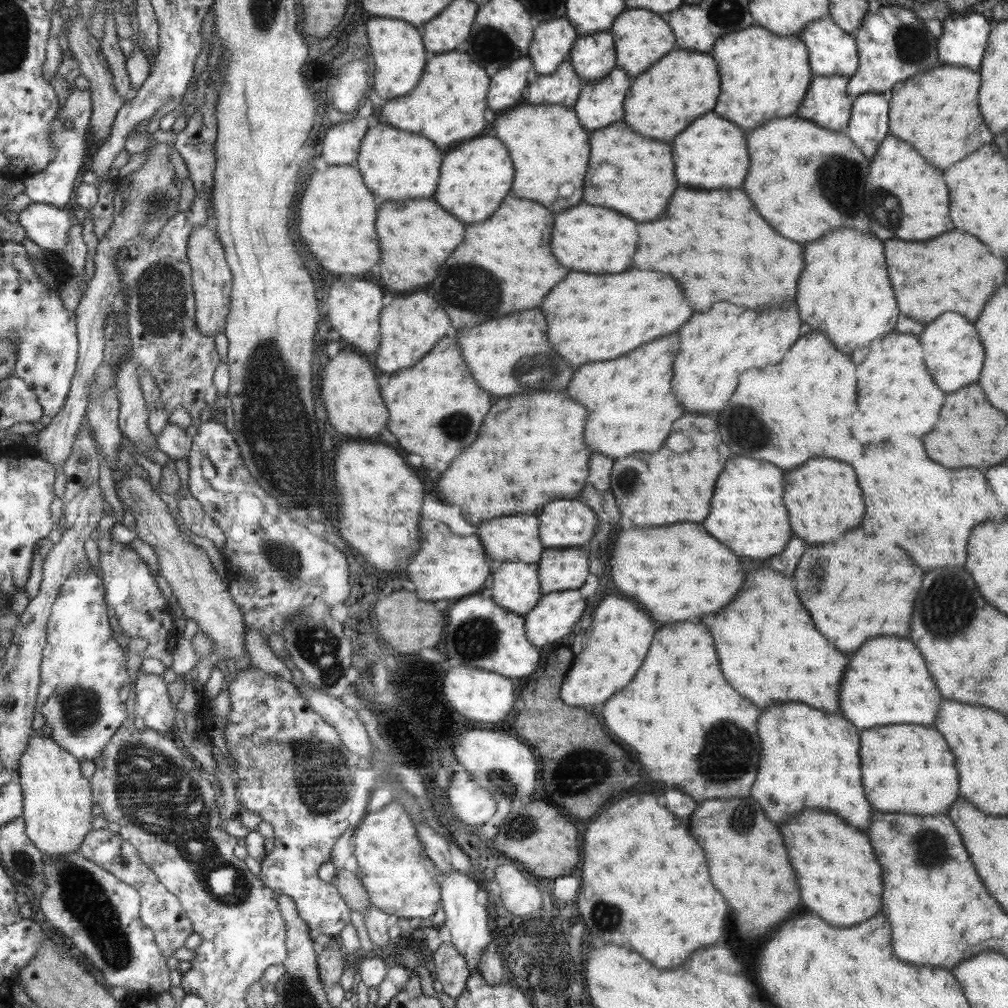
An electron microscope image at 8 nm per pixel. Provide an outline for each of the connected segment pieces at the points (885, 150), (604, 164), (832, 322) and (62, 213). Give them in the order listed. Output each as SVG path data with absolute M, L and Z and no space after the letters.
M888 136L883 140L884 146L879 146L876 158L872 160L872 174L868 174L868 214L872 214L872 226L870 230L874 234L880 234L880 238L900 238L900 240L930 240L936 238L944 232L954 230L950 222L950 212L948 212L948 188L944 182L942 170L932 168L924 158L904 140L896 136Z
M624 122L592 132L592 166L588 166L588 178L584 178L586 204L620 210L620 214L628 214L636 222L650 222L662 216L676 188L668 144L640 136Z
M842 228L824 234L824 238L804 246L804 274L800 274L800 314L814 330L832 334L832 342L848 354L874 338L888 334L900 314L890 286L884 244L862 230Z
M32 201L20 213L20 223L42 249L64 256L73 227L68 208Z

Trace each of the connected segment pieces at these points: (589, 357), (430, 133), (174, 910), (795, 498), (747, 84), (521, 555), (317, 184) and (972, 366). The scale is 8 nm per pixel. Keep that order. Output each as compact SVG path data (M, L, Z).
M628 270L612 276L572 272L568 278L564 278L564 282L560 282L560 286L556 286L556 290L552 290L552 294L548 294L548 298L544 298L544 306L540 308L544 314L548 314L548 342L552 350L556 350L572 368L586 362L618 358L644 342L676 332L692 316L692 308L684 300L678 284L668 278L668 274L644 270Z
M436 54L428 62L428 70L424 70L424 82L420 82L420 86L416 86L408 98L396 98L388 102L382 108L380 122L388 126L400 126L400 130L414 134L424 134L426 138L432 138L436 146L458 146L464 140L482 136L482 130L486 128L484 112L488 84L490 76L482 66L472 62L468 54Z
M109 828L104 830L93 830L88 839L82 845L82 855L91 859L96 864L110 870L120 880L131 884L139 890L142 898L142 920L155 933L155 942L166 958L174 956L176 950L186 944L186 940L194 934L191 920L188 920L186 912L182 912L180 899L172 894L159 881L155 871L151 869L141 858L132 842L123 838L121 833L112 831Z
M810 458L804 466L788 470L788 510L792 510L792 530L810 544L838 540L840 534L860 526L864 516L862 490L854 468L832 458Z
M758 24L720 38L712 58L720 62L720 78L724 78L724 94L720 94L718 114L740 122L744 130L754 130L766 120L796 114L811 86L810 51L798 35L775 35Z
M530 514L520 516L504 516L504 518L492 518L488 522L477 524L475 534L479 535L484 550L494 558L497 564L503 562L538 563L543 554L543 541L539 537L539 518Z
M352 164L328 165L326 170L312 172L306 194L300 198L300 206L298 206L298 232L304 244L310 248L310 252L318 258L318 262L326 270L334 274L362 276L374 264L378 264L380 250L378 250L378 236L374 230L378 201L374 202L374 198L372 190L363 181L362 172Z
M952 312L942 314L940 318L936 318L936 322L924 328L920 342L924 342L924 350L928 350L928 370L936 374L936 382L940 382L940 390L954 392L978 380L982 362L986 360L986 352L983 343L978 340L974 324L970 324L964 316Z

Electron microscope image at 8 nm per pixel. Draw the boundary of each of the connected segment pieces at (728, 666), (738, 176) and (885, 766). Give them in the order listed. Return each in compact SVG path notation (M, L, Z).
M760 568L746 572L744 590L734 598L724 610L716 614L708 614L704 618L704 626L716 634L716 652L720 654L720 662L724 662L724 678L744 694L744 698L752 698L756 706L772 706L778 702L808 702L808 706L816 706L818 710L828 710L828 714L840 712L838 708L838 688L842 682L844 668L848 664L846 654L838 652L828 644L828 640L814 628L812 618L800 604L794 582L770 568Z
M708 112L684 130L684 134L672 140L676 146L676 178L682 186L694 186L698 190L718 190L718 188L740 188L748 172L750 160L746 150L744 132L718 114Z
M896 724L864 730L860 736L864 738L864 750L860 750L860 758L864 758L864 790L868 790L868 800L872 802L872 808L880 812L928 816L936 812L946 812L950 804L958 798L958 770L954 766L954 756L938 730L916 724Z

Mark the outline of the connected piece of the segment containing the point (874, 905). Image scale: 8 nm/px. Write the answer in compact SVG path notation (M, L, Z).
M802 810L792 820L782 824L784 842L788 842L788 854L792 854L792 866L796 866L796 878L800 878L800 892L804 894L804 906L820 918L828 918L832 926L854 926L880 912L883 906L882 870L876 862L868 836L856 828L844 824L838 816L822 810Z

